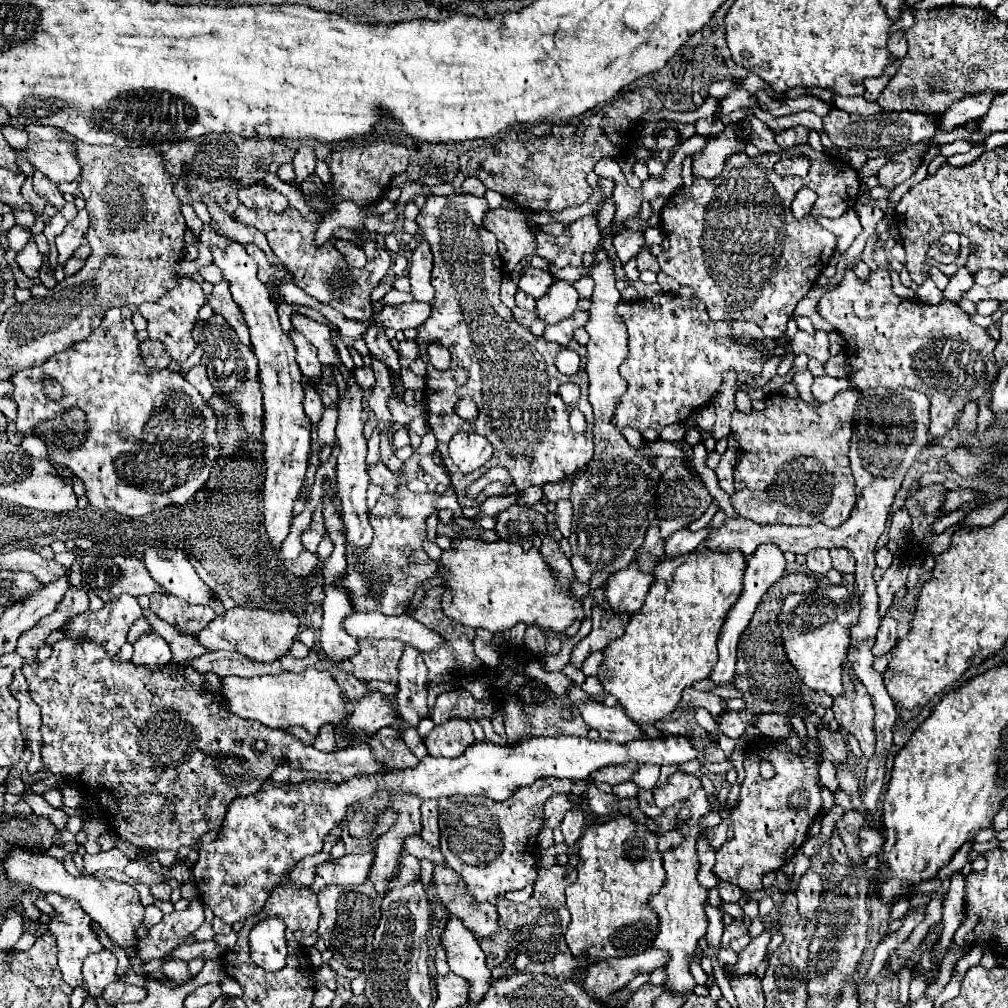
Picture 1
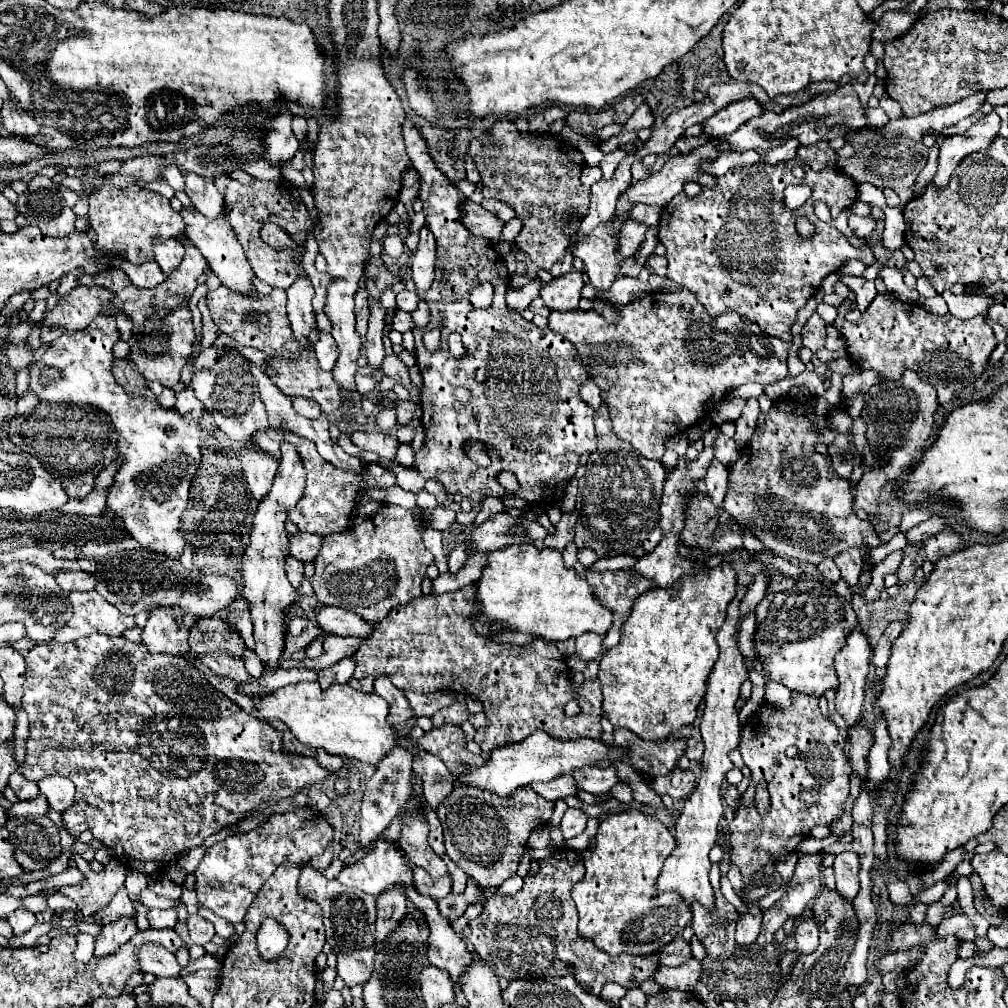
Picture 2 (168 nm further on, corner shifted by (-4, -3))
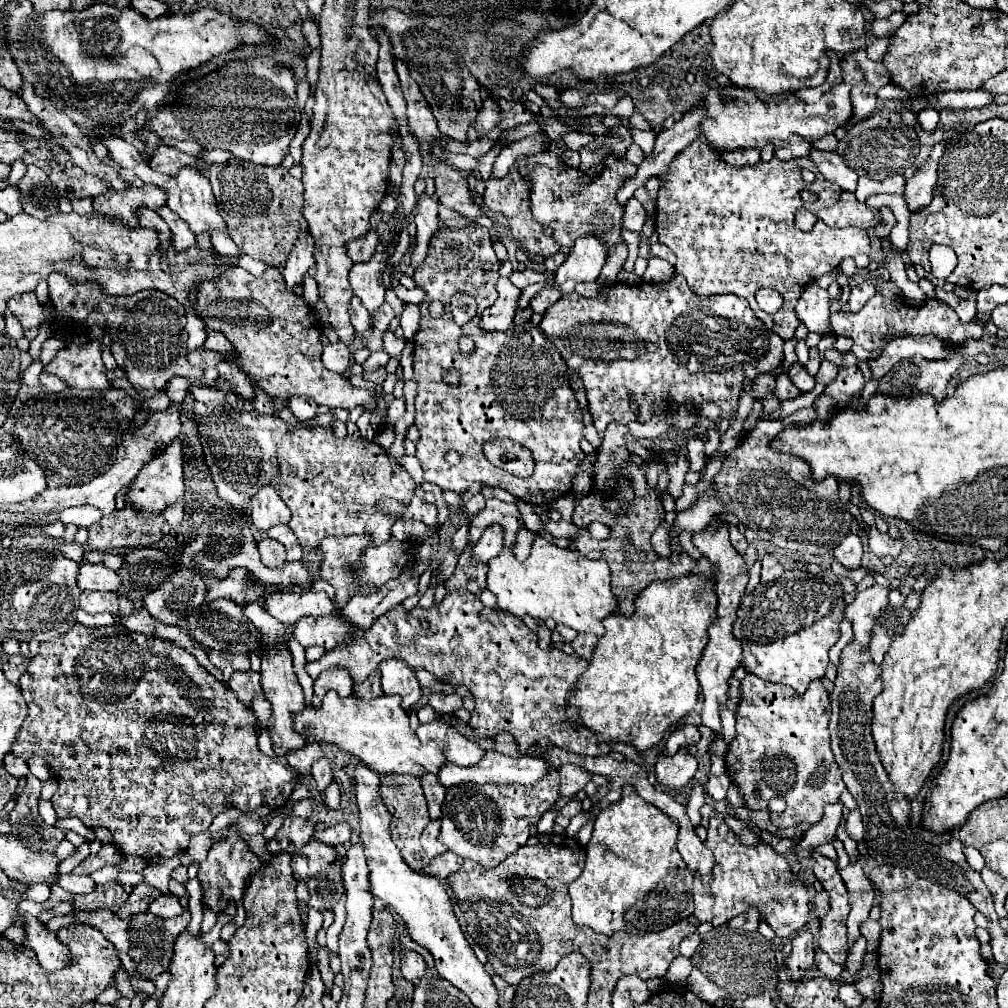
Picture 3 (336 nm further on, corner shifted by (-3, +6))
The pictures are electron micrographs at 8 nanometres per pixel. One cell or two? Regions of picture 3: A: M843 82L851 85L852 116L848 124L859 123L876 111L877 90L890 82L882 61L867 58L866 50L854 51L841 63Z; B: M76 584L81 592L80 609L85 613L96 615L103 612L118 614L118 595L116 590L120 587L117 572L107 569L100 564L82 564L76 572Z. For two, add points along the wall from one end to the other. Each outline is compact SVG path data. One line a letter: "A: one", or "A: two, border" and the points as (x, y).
A: one
B: two, border (82, 592), (86, 590), (115, 592)

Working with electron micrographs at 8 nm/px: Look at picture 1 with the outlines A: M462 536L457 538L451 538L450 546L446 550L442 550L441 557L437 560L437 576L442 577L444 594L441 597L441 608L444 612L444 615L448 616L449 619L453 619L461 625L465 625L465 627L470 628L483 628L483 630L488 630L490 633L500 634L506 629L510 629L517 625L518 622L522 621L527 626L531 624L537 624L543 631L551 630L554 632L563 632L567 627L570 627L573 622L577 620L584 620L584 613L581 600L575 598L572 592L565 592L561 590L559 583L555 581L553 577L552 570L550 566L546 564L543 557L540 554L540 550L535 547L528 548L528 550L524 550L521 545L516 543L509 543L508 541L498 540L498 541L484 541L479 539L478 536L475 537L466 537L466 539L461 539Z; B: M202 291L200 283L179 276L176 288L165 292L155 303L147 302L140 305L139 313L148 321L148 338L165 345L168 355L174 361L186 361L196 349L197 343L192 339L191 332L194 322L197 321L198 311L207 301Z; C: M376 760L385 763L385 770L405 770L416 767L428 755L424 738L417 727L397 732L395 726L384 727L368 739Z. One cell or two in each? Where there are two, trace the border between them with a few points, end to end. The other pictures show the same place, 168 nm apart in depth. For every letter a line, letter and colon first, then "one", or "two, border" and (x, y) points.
A: one
B: one
C: two, border (400, 733), (408, 749), (419, 759)

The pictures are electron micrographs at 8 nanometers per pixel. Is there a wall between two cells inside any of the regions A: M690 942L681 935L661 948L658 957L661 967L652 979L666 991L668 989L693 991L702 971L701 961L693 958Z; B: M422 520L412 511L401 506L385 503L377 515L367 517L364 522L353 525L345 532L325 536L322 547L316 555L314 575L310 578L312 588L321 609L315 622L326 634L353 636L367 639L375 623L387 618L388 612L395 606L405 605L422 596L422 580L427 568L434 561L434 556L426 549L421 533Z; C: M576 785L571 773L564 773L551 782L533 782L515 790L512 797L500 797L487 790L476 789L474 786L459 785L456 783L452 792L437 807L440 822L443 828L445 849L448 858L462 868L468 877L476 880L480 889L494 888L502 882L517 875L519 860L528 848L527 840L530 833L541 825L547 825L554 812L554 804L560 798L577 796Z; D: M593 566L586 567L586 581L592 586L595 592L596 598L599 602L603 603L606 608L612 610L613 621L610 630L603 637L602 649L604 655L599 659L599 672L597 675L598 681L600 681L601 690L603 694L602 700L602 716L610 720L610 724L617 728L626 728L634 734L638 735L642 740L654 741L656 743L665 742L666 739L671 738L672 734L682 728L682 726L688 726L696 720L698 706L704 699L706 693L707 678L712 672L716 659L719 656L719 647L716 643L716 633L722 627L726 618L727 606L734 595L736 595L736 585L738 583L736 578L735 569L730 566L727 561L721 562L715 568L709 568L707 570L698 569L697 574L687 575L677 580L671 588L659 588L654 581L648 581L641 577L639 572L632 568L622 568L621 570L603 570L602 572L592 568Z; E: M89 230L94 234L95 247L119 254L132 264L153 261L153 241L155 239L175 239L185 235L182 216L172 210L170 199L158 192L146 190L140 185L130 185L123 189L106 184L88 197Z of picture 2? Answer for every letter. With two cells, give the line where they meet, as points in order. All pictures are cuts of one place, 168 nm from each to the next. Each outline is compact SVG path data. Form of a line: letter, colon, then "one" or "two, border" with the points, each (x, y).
A: two, border (692, 958), (677, 966), (661, 965)
B: two, border (322, 606), (324, 604), (337, 605), (340, 608), (359, 614), (373, 624)
C: two, border (529, 787), (539, 795), (554, 802)
D: two, border (656, 587), (647, 589), (633, 602), (621, 626), (619, 639), (604, 651)
E: one

